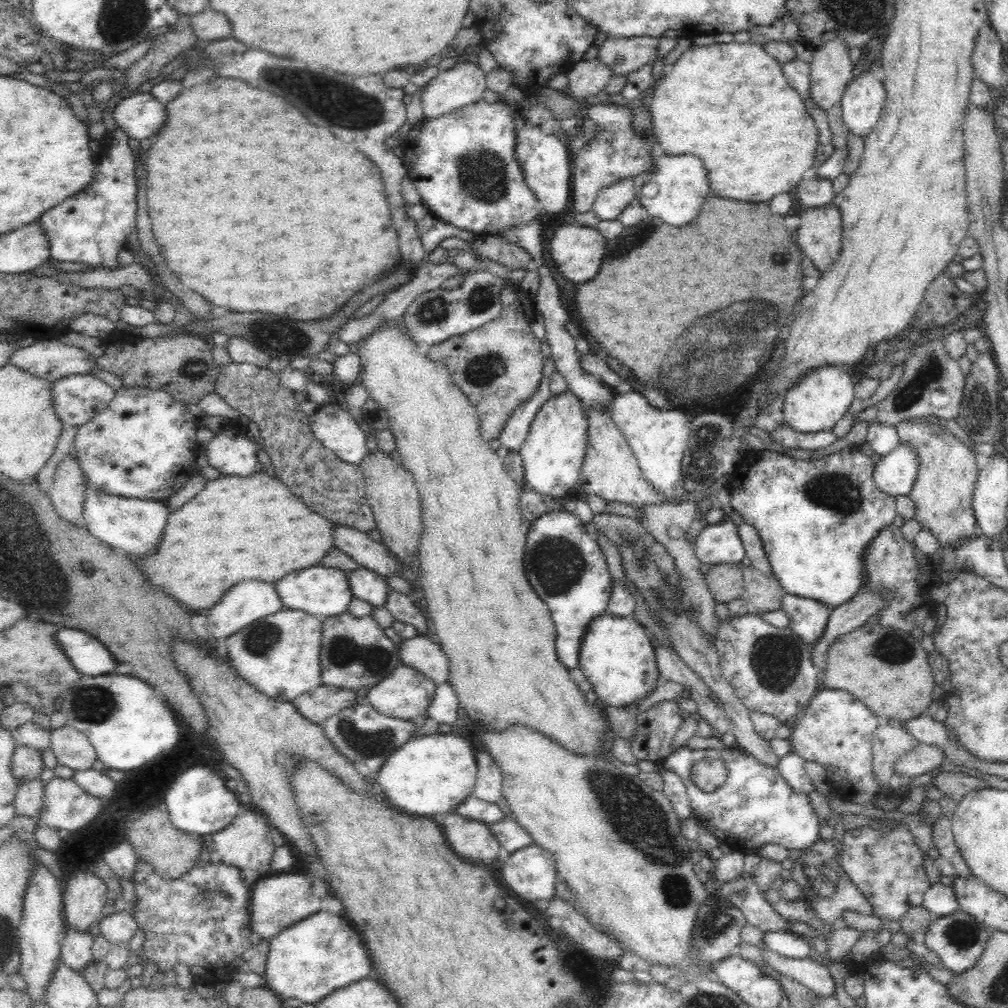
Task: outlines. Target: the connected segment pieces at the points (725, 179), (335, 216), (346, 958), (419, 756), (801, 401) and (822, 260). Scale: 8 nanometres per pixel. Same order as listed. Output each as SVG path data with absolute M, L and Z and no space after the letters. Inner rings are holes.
M697 42L692 45L670 66L658 81L653 89L652 98L646 106L647 122L650 135L656 144L660 145L661 152L670 156L694 154L702 158L706 170L708 170L708 180L710 180L710 190L716 196L726 196L732 200L742 200L742 202L764 202L770 200L774 194L780 192L790 192L796 186L796 180L802 178L802 174L813 166L814 153L820 144L818 139L818 129L814 120L804 107L802 97L788 84L786 77L782 74L782 64L772 55L769 55L759 43L714 43L710 46L700 46Z
M215 76L208 82L183 88L172 102L164 104L166 104L166 112L168 112L168 122L160 130L160 134L154 138L150 152L148 152L148 212L150 212L156 242L160 246L160 252L162 252L168 268L188 288L192 288L194 292L200 292L200 296L207 302L216 307L224 307L230 313L262 312L264 310L264 312L272 312L278 316L288 316L288 318L304 322L318 320L318 318L330 318L352 294L358 292L358 288L376 282L382 274L386 274L388 270L394 270L398 264L401 264L400 260L403 261L400 250L398 250L396 228L394 228L394 222L392 222L392 216L388 210L388 202L384 196L385 189L382 186L380 170L364 154L356 152L356 148L352 144L340 142L328 130L310 124L300 114L300 110L290 106L284 98L264 92L264 90L258 90L258 88L252 88L252 86L232 80L232 78Z
M320 909L268 940L266 968L262 974L266 987L283 998L296 998L300 1002L314 1004L336 988L342 988L342 986L348 986L362 978L368 978L368 974L372 970L371 958L368 958L368 951L364 948L364 940L360 940L360 936L356 936L356 928L352 928L352 924L348 924L348 922L350 920L346 917L340 918L329 911Z
M420 732L420 734L415 734L411 737L408 742L405 742L400 748L396 749L386 760L384 764L380 767L380 772L377 772L376 778L374 778L374 783L380 785L382 791L387 796L387 800L390 802L392 806L396 806L396 809L404 813L408 813L409 815L418 815L418 816L432 816L432 814L444 814L444 812L452 813L452 810L455 806L458 806L466 797L469 797L475 788L475 781L477 778L477 766L476 759L474 759L474 744L472 744L472 740L466 736L466 734L439 734L435 733L433 735L425 735Z
M842 364L810 368L796 384L784 392L783 410L779 416L781 421L798 432L831 430L854 400L854 385L846 369L847 365Z
M830 205L803 209L798 215L802 221L798 228L798 246L822 274L840 256L843 238L840 210Z

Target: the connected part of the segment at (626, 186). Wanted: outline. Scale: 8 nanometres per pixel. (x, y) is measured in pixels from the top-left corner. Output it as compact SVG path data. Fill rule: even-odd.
M628 178L620 184L604 188L594 202L593 212L600 220L617 220L620 213L634 200L633 178Z

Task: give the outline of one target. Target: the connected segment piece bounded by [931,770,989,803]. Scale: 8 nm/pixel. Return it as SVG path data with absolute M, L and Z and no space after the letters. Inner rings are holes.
M943 770L939 772L940 773L933 778L931 783L944 797L947 796L955 800L956 803L972 790L989 788L989 784L987 784L985 780L974 778L974 776L960 771Z

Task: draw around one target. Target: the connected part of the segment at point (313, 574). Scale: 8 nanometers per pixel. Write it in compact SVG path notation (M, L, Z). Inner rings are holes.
M320 564L289 572L277 580L274 587L282 601L282 608L304 611L321 618L346 612L346 608L353 598L348 586L347 573L337 568L326 568Z

